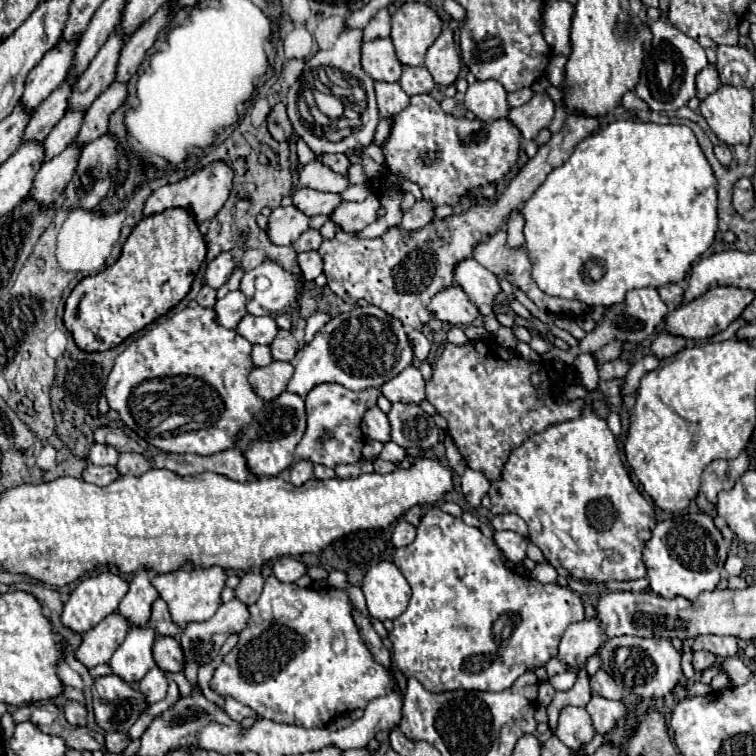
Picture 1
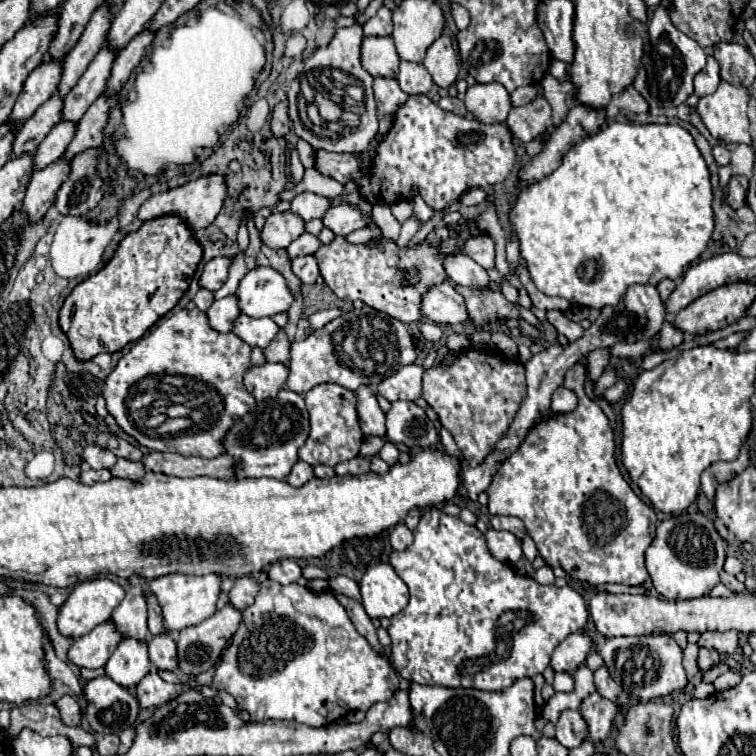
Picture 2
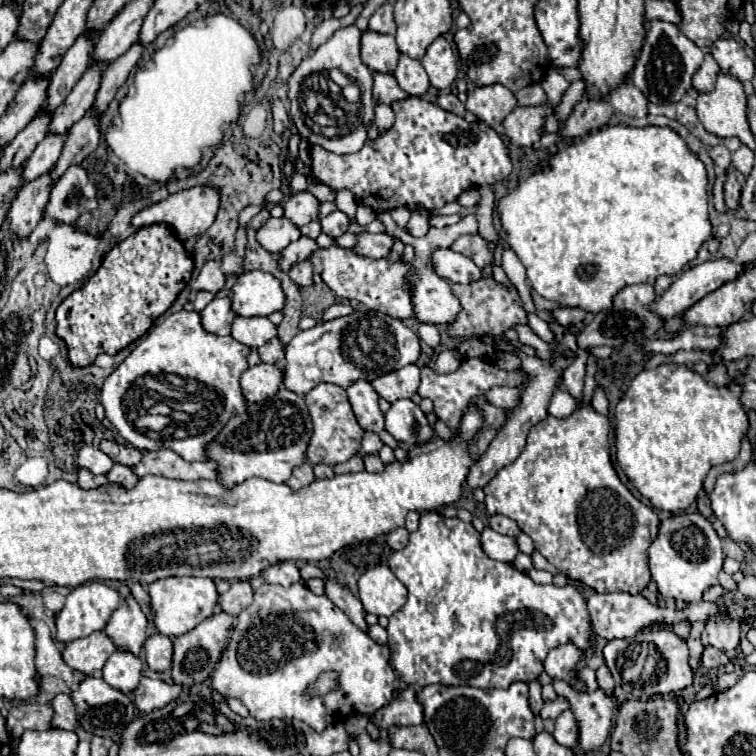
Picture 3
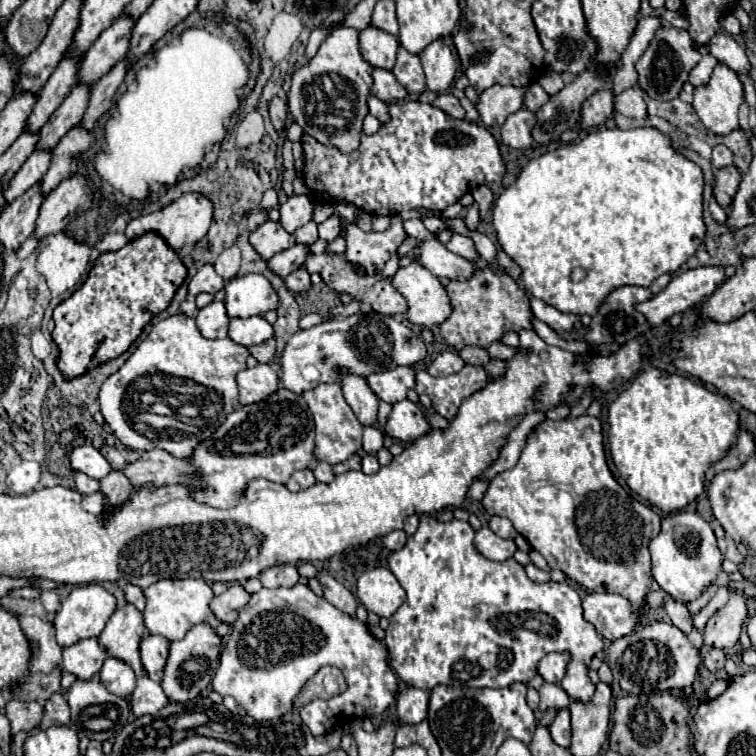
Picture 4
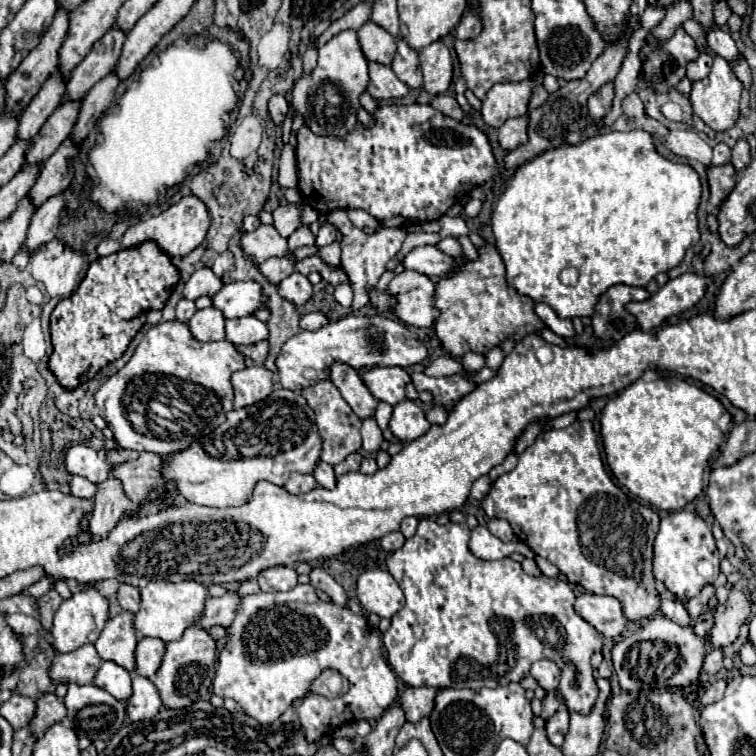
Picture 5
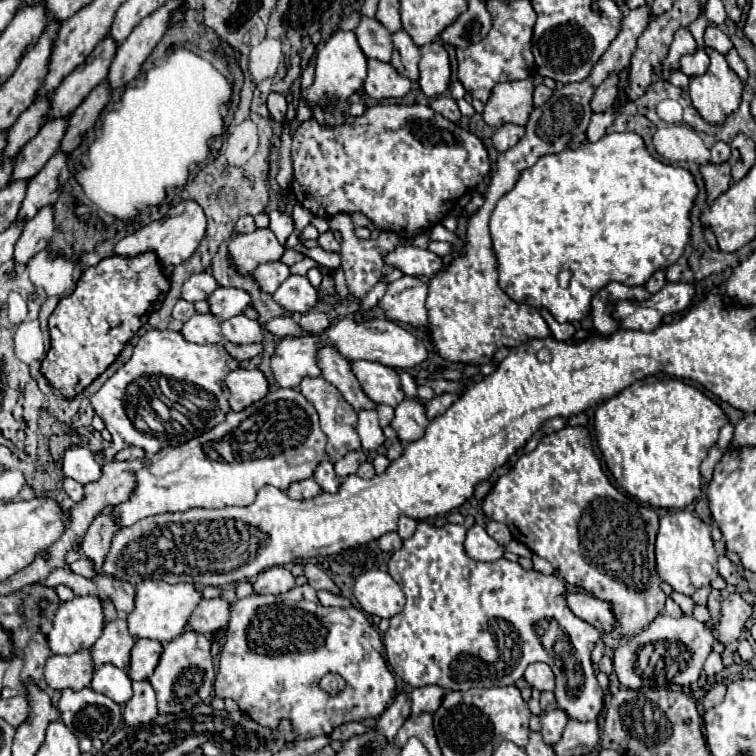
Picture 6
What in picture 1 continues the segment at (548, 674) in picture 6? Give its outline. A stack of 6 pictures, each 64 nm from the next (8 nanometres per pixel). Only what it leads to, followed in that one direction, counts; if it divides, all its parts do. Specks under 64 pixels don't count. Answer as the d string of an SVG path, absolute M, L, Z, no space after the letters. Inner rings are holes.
M596 618L584 620L580 624L570 624L568 632L560 642L556 658L570 668L580 668L592 654L598 652L604 642L602 636L604 634Z

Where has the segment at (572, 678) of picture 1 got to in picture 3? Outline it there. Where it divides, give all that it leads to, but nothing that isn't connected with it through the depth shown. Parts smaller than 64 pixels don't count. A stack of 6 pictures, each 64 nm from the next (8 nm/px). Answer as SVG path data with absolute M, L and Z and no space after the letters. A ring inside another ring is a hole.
M556 680L554 688L570 702L570 710L578 724L578 744L574 750L584 754L598 750L612 728L614 700L602 688L580 694L574 688L568 688L566 680Z

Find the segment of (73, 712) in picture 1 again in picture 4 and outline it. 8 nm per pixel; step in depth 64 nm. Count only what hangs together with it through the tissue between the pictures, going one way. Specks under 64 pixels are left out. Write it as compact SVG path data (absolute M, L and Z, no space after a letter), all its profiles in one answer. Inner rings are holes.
M52 694L44 704L44 716L38 724L38 730L46 730L50 726L68 726L70 708L62 694Z

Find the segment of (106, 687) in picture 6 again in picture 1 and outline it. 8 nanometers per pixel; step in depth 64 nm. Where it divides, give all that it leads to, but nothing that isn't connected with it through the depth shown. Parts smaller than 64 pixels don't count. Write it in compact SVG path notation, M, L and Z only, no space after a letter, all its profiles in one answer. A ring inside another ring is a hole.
M130 628L126 640L110 658L112 674L122 678L124 682L140 682L144 674L154 666L152 644L156 632L152 628Z

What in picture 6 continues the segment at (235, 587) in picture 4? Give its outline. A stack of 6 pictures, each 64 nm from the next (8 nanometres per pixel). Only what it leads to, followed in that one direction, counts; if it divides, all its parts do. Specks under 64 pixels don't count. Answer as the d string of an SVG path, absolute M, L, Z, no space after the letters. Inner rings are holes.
M222 598L200 600L192 616L188 618L186 628L200 634L214 634L216 630L228 624L228 616L230 616L230 606Z

